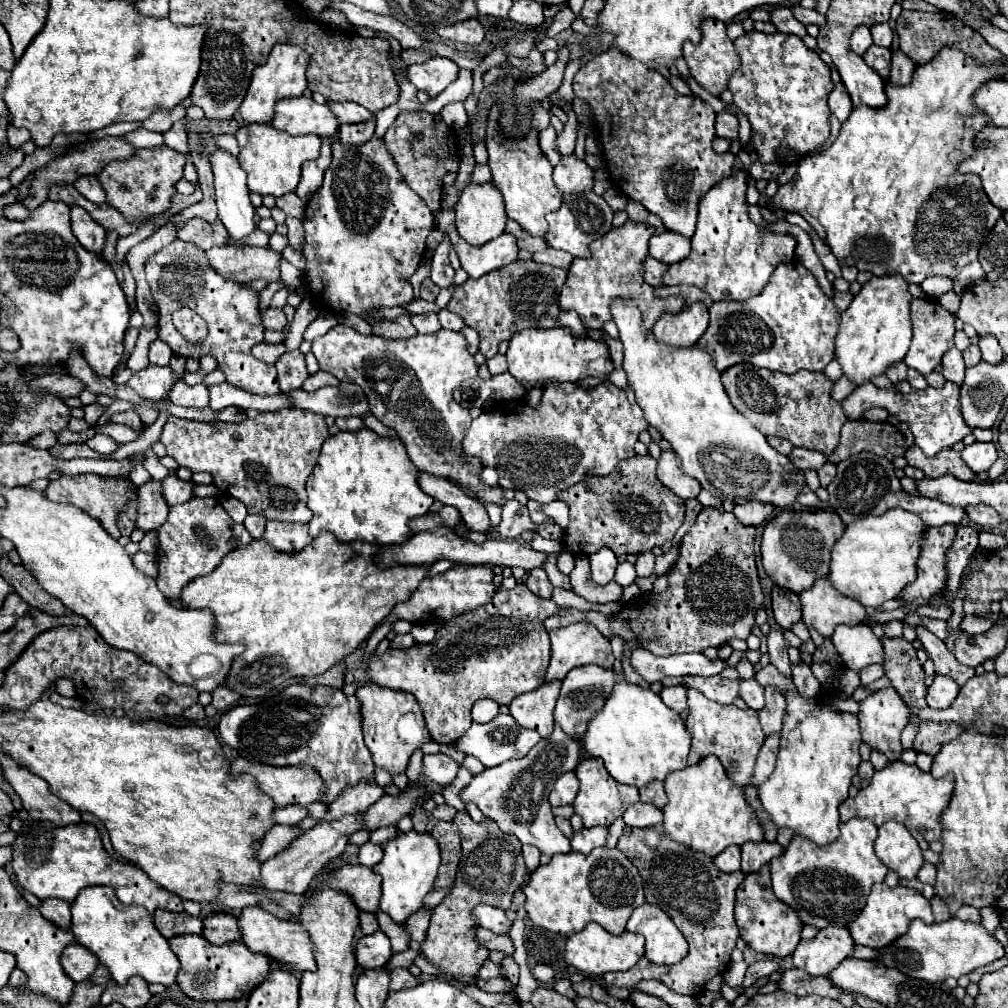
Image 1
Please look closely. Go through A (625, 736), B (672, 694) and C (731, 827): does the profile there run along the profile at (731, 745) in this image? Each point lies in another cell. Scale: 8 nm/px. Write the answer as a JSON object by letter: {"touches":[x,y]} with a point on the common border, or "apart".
{"A":{"touches":[690,740]},"B":{"touches":[688,704]},"C":{"touches":[721,764]}}

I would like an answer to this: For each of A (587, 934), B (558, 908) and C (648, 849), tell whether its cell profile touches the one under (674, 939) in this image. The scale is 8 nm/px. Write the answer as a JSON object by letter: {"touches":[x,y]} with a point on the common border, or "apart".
{"A":{"touches":[640,935]},"B":{"touches":[631,913]},"C":{"touches":[676,927]}}

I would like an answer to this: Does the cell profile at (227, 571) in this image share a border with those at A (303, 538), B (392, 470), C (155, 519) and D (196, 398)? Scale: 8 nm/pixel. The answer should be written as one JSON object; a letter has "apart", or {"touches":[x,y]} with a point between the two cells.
{"A":{"touches":[281,550]},"B":{"touches":[346,542]},"C":"apart","D":"apart"}

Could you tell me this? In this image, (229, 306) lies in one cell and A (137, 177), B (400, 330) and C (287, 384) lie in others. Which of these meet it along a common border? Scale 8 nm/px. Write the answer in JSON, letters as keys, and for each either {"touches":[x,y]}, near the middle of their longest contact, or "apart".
{"A":"apart","B":"apart","C":{"touches":[276,378]}}

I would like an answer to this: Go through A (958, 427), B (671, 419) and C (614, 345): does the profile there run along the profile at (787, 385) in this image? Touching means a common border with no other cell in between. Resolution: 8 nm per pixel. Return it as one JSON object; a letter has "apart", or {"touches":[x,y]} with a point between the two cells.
{"A":{"touches":[843,411]},"B":{"touches":[737,409]},"C":"apart"}

